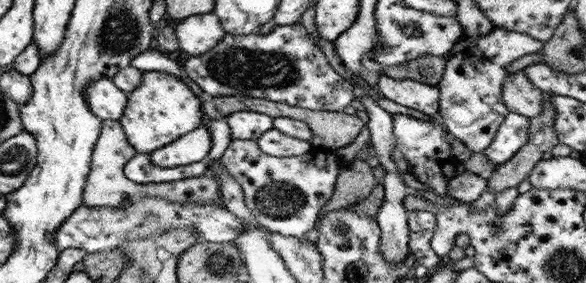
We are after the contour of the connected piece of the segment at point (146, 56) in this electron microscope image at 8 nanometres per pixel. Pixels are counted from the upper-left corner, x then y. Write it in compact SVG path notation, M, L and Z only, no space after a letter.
M151 47L134 57L130 62L130 66L139 69L141 72L164 71L172 75L177 75L195 95L204 96L204 92L200 89L199 85L193 82L188 77L188 74L183 73L183 67L178 66L176 61L170 60L168 55L164 55L158 50L153 50Z

